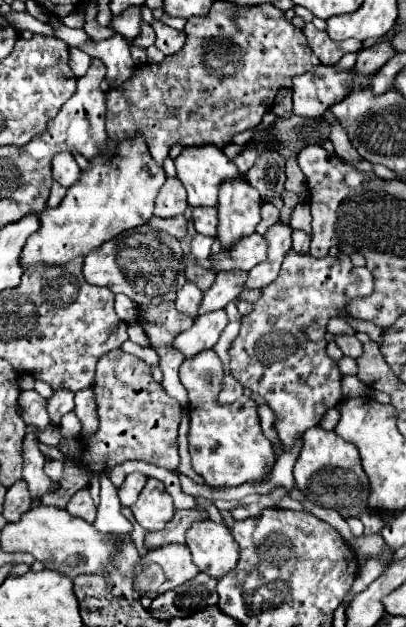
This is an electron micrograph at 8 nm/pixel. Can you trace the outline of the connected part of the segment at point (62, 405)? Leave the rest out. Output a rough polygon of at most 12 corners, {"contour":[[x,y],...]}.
{"contour":[[55,391],[47,399],[47,411],[53,425],[73,411],[73,393]]}

